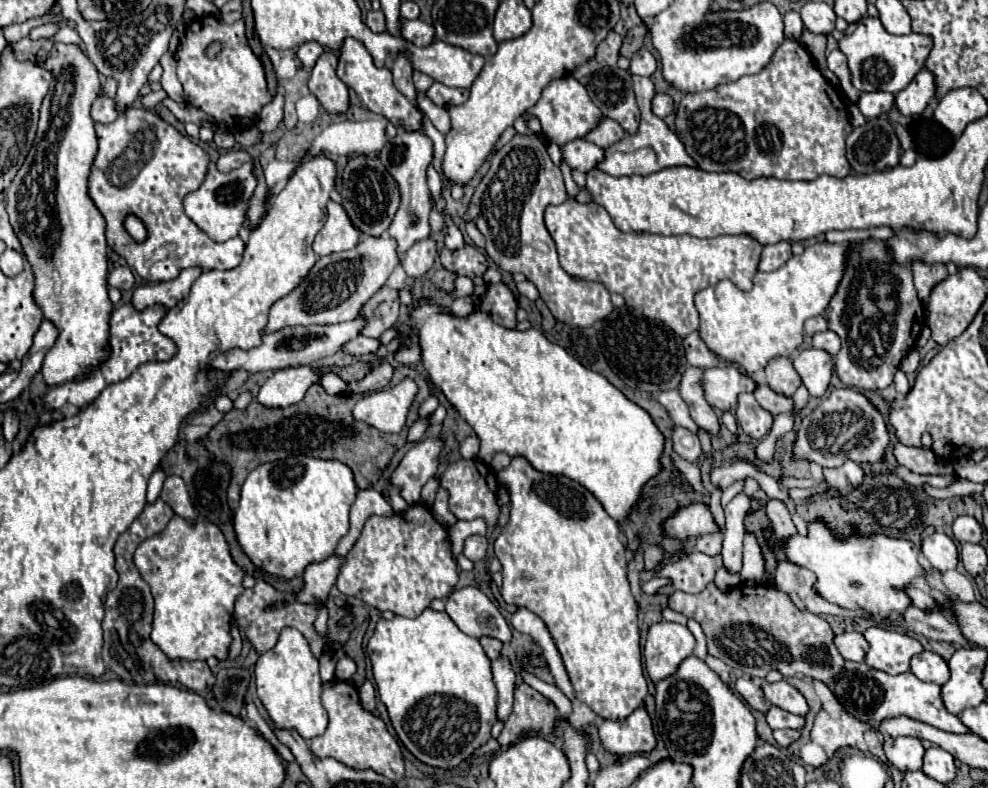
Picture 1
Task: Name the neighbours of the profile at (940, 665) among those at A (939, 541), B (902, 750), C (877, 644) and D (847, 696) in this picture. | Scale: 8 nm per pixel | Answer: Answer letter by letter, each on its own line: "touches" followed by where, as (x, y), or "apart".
A: apart
B: apart
C: touches (912, 657)
D: touches (924, 681)

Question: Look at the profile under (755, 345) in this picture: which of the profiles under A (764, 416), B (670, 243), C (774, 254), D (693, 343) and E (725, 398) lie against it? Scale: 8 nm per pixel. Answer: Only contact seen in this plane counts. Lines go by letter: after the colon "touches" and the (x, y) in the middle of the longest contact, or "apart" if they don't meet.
A: apart
B: touches (714, 285)
C: touches (778, 267)
D: touches (710, 349)
E: touches (742, 369)

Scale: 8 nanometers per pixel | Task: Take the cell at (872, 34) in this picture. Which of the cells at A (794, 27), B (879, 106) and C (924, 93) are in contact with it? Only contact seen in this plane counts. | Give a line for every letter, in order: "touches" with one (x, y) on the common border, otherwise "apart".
A: apart
B: touches (878, 90)
C: touches (910, 81)

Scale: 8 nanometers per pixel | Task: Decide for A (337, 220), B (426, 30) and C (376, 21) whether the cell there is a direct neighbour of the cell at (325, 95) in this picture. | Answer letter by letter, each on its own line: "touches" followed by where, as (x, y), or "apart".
A: apart
B: apart
C: apart

